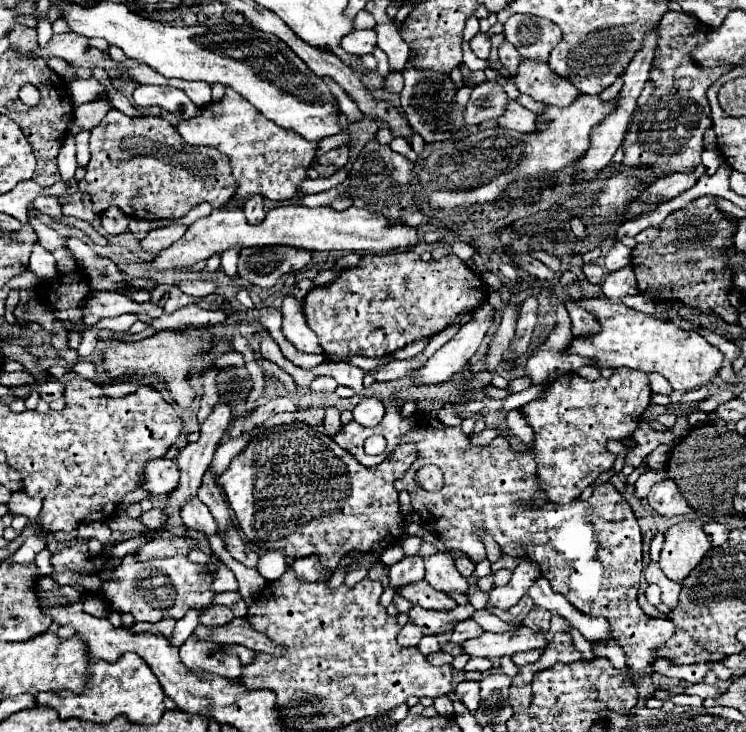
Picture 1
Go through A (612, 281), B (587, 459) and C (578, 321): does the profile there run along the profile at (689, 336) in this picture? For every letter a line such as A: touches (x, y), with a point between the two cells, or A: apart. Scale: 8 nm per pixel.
A: touches (610, 298)
B: touches (631, 368)
C: touches (595, 318)

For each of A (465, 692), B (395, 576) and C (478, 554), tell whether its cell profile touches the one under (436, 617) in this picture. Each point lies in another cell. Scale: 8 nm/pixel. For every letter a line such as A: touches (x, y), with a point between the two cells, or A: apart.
A: apart
B: apart
C: apart

